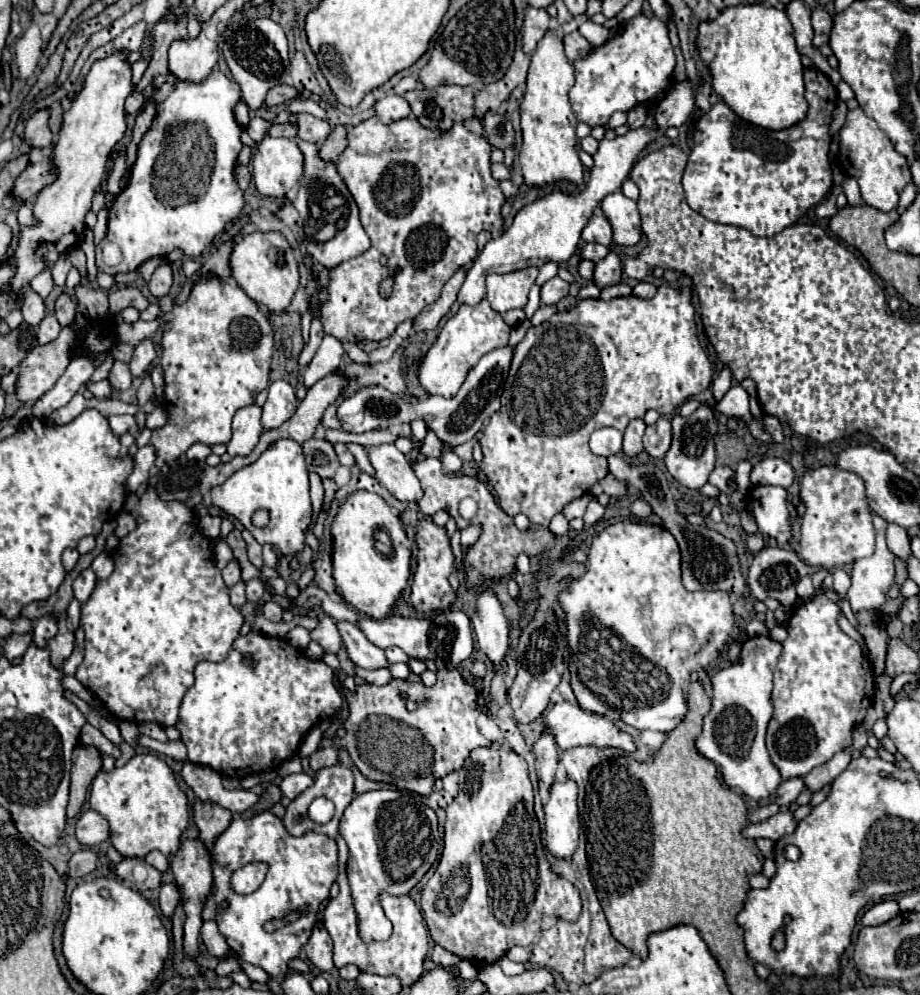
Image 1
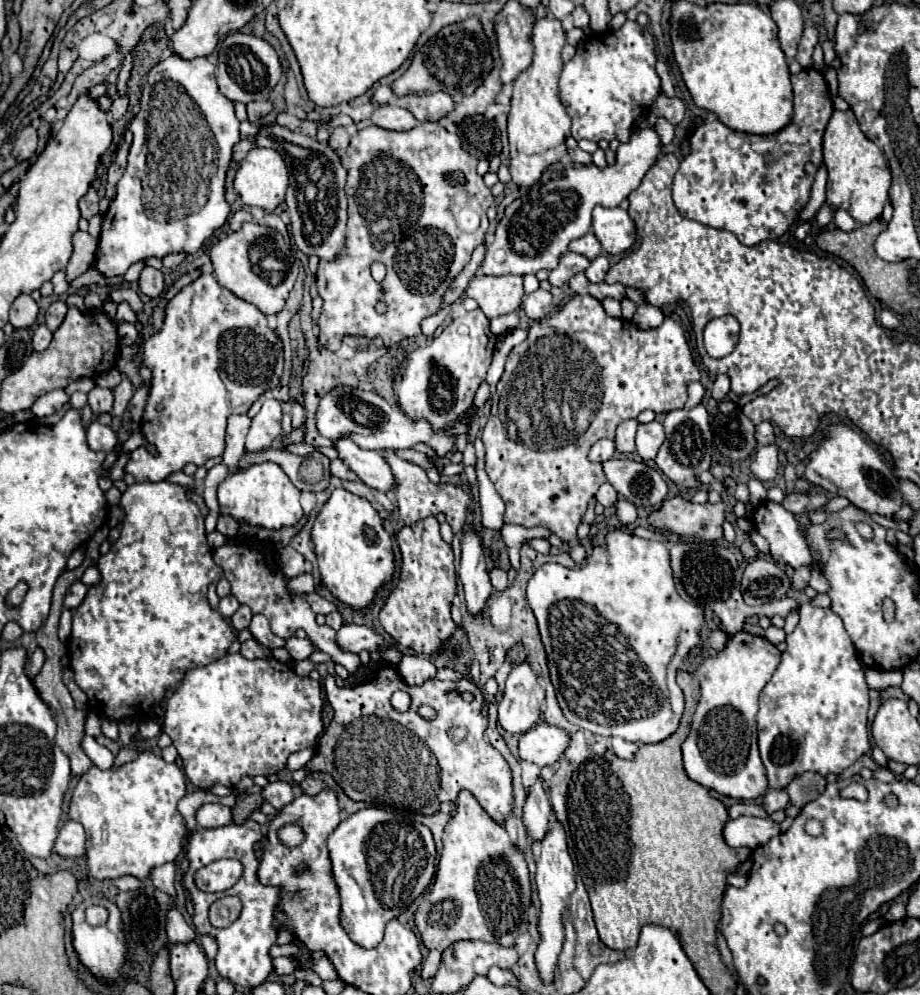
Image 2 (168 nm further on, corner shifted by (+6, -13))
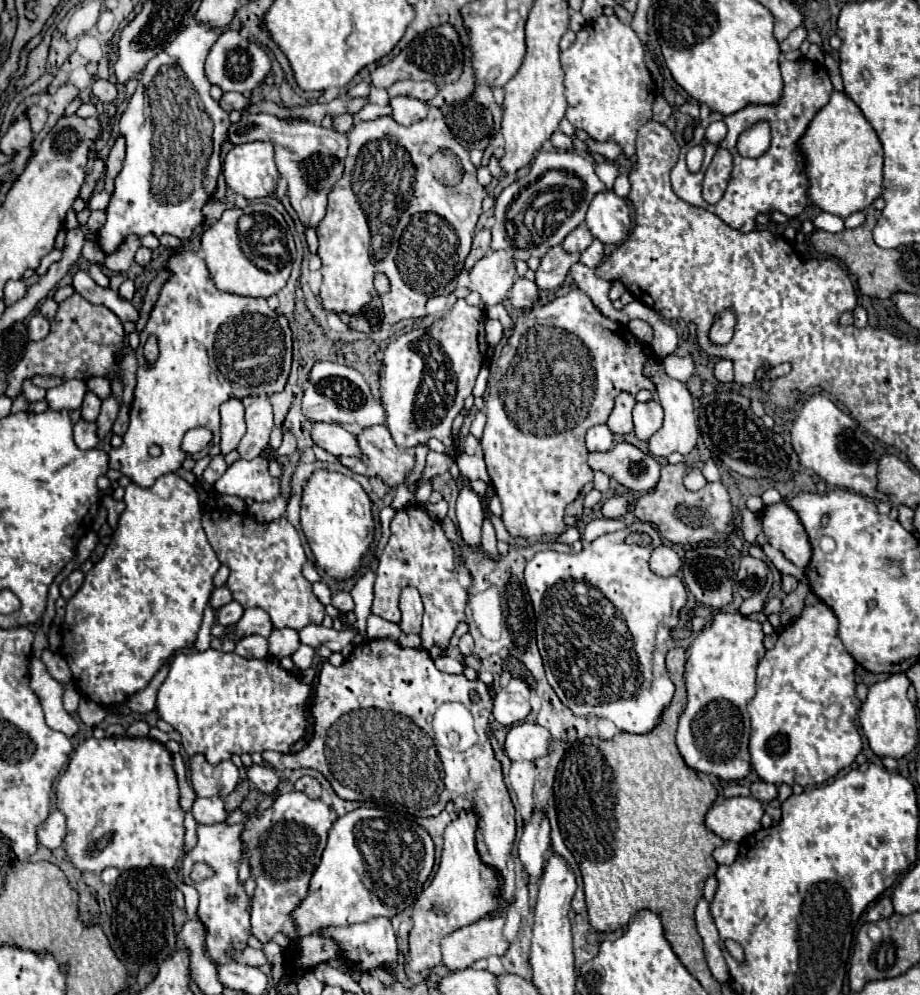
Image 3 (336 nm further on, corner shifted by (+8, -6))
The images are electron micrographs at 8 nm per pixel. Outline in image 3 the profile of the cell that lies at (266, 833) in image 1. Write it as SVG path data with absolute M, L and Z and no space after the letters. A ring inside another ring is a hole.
M215 823L215 825L197 825L197 845L187 851L183 859L183 883L191 885L199 893L199 919L203 921L207 929L207 953L215 963L227 963L231 957L227 957L227 951L243 949L247 945L249 931L249 897L243 891L243 885L237 879L237 869L241 861L241 833L243 825L227 825L227 823ZM195 863L207 863L213 869L213 875L209 879L203 879L199 883L189 879L191 867Z

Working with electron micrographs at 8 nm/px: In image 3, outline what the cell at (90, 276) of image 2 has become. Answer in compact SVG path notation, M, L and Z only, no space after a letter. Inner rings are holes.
M87 241L81 255L83 255L87 261L91 261L91 263L103 263L103 261L105 261L105 253L99 249L97 241Z

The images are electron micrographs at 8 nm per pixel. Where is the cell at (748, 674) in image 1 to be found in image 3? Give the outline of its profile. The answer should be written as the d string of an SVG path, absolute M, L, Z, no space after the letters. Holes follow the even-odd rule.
M719 611L709 627L705 627L691 647L687 649L687 663L685 663L685 687L687 687L687 705L679 717L677 729L677 747L685 763L701 773L713 773L725 781L739 781L747 777L751 771L751 757L749 757L749 713L747 703L755 695L755 669L759 659L765 655L763 647L763 631L759 621L751 621L741 613L725 613Z

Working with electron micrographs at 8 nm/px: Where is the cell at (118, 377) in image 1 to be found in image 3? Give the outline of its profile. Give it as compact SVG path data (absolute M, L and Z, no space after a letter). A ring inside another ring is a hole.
M89 391L85 395L83 405L81 405L81 417L83 417L83 421L93 423L97 419L97 415L99 415L99 409L101 409L101 399Z

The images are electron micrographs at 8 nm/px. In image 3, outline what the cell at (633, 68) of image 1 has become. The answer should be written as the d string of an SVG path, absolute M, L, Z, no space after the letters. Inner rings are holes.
M601 15L593 23L585 25L577 33L577 41L561 53L561 65L565 71L565 97L567 113L565 119L575 127L583 129L595 141L613 141L621 147L625 157L635 153L637 131L651 119L651 107L655 101L655 89L645 65L645 51L629 25L623 25L615 15Z

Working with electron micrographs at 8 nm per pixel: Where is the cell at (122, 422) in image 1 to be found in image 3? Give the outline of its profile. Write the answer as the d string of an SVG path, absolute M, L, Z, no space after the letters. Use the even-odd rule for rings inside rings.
M79 421L75 423L73 427L73 439L75 439L75 445L79 449L95 449L99 439L97 439L97 433L95 433L95 423L87 423L87 421Z

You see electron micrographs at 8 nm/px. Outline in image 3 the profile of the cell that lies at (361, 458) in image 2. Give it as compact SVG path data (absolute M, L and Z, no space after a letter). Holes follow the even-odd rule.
M313 423L311 439L317 447L325 449L331 455L337 455L337 457L353 455L361 459L361 451L357 447L355 435L351 435L337 423Z

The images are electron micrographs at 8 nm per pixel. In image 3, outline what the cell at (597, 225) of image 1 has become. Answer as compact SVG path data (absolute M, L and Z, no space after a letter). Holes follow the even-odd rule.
M583 223L583 225L579 225L577 229L573 229L573 231L565 237L565 241L563 241L561 245L563 245L563 249L567 249L567 251L577 251L577 253L581 253L583 249L587 249L587 245L591 245L591 241L593 241L593 235L591 235L591 231L587 229L587 225Z

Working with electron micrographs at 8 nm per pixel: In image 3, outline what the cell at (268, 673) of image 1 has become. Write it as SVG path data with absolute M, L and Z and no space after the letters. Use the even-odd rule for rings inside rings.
M207 649L203 653L179 653L171 663L167 679L159 687L157 713L181 733L181 745L187 755L203 753L209 763L219 763L223 759L231 759L233 753L263 753L267 749L289 753L289 747L305 735L311 691L311 685L287 673L275 657L245 659L237 653L223 653L217 649Z

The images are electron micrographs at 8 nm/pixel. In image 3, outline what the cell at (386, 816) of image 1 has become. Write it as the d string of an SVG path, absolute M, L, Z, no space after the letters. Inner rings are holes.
M359 807L335 821L335 825L329 831L329 841L325 845L321 863L317 865L311 885L307 889L307 897L299 903L299 909L295 909L293 919L297 933L295 937L289 937L289 951L297 955L295 967L297 969L315 969L319 963L327 963L341 957L341 949L337 941L315 941L315 929L321 927L341 927L341 925L353 925L369 921L371 917L395 917L401 911L405 911L409 905L415 903L423 883L433 871L435 863L435 847L429 837L429 833L417 825L415 821L387 813L383 809L375 807Z

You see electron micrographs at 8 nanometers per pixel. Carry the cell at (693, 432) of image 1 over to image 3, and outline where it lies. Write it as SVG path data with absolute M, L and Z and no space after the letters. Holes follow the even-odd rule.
M651 357L651 361L647 361L645 373L647 373L647 377L651 377L651 381L655 381L655 391L657 391L659 403L665 409L665 421L663 421L661 429L657 429L649 437L649 453L655 455L655 457L667 457L667 455L671 455L675 451L681 453L681 455L687 455L689 451L695 449L697 437L699 437L697 417L695 417L695 407L693 407L691 393L687 391L685 383L669 379L669 375L663 369L663 363L661 361L655 361L653 357Z

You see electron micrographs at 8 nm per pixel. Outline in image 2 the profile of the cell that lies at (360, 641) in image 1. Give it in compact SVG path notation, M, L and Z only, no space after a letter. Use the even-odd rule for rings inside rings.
M233 540L235 544L227 544L221 548L213 550L213 560L217 566L221 566L223 576L231 582L231 594L241 602L247 604L253 614L263 614L269 624L273 634L281 636L281 638L289 638L295 634L297 628L303 628L307 632L307 636L311 638L311 642L325 654L331 656L331 660L335 664L341 664L347 668L349 674L355 674L361 668L361 660L357 654L345 652L339 644L337 644L337 632L331 626L317 626L315 622L315 612L309 608L309 604L305 602L303 594L291 594L285 588L285 580L279 576L277 564L273 554L265 554L263 548L255 546L249 540ZM279 596L279 600L277 600Z

